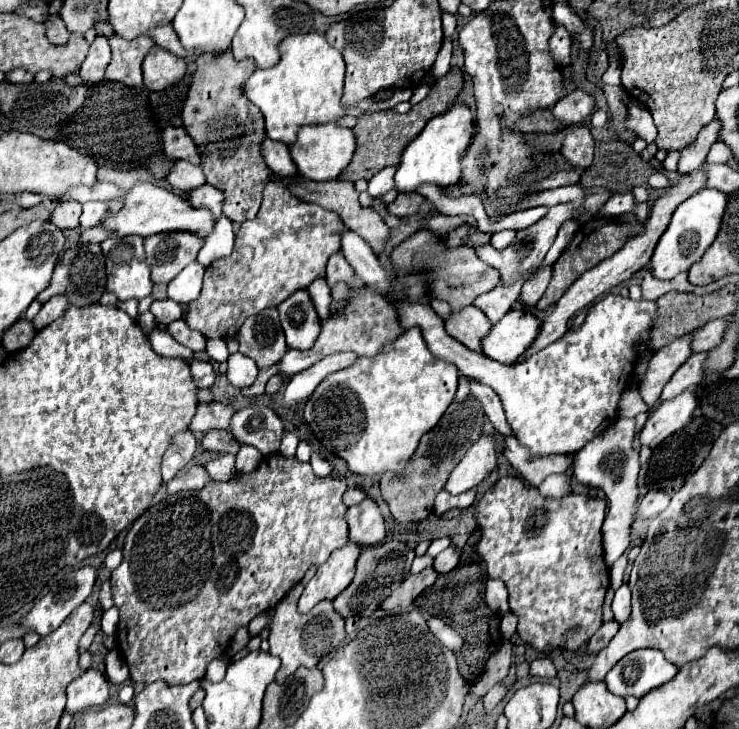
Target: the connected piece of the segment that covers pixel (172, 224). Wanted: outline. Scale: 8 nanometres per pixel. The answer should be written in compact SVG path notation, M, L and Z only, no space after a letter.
M139 181L135 183L121 199L123 207L119 211L109 211L105 219L99 223L99 227L107 229L111 235L139 235L149 237L155 233L167 233L167 231L195 231L201 237L207 237L213 229L213 215L205 209L195 209L185 201L181 195L175 195L173 191L161 189L153 183Z

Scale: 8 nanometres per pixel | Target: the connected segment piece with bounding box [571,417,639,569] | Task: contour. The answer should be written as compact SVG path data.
M619 417L611 427L607 427L599 437L595 437L591 443L587 443L581 451L575 453L571 473L577 483L585 487L603 489L607 495L609 512L604 519L601 533L603 545L603 557L605 565L611 569L613 563L625 553L631 541L631 523L635 515L635 501L637 501L637 475L639 475L639 451L635 451L635 419Z

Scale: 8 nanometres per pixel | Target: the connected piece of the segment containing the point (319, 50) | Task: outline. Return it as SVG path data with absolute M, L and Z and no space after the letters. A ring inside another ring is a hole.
M305 33L305 35L291 35L279 43L279 63L269 69L255 69L245 83L247 99L257 105L265 117L265 133L269 139L283 141L291 145L295 141L297 129L301 125L319 125L339 119L341 115L361 115L365 111L379 111L392 109L400 102L409 101L412 89L395 89L392 97L386 101L365 99L357 107L345 109L341 107L339 99L343 93L343 77L345 77L345 63L341 51L329 45L325 35L321 33Z

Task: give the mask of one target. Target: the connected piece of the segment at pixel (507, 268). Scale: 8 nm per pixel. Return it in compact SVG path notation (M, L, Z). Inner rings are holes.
M559 203L559 205L551 207L549 213L547 213L545 217L541 217L537 223L529 225L529 227L523 229L523 231L517 231L513 243L511 243L507 249L503 249L503 251L497 251L491 243L473 245L473 249L475 249L475 253L477 253L477 257L479 257L481 261L485 261L485 263L489 263L491 267L495 267L495 269L501 271L501 279L503 279L503 281L515 281L523 271L535 269L535 267L543 261L545 253L547 253L549 247L553 245L553 239L557 237L557 231L561 229L561 225L563 225L565 221L579 221L579 217L575 215L575 205L573 205L573 203Z

